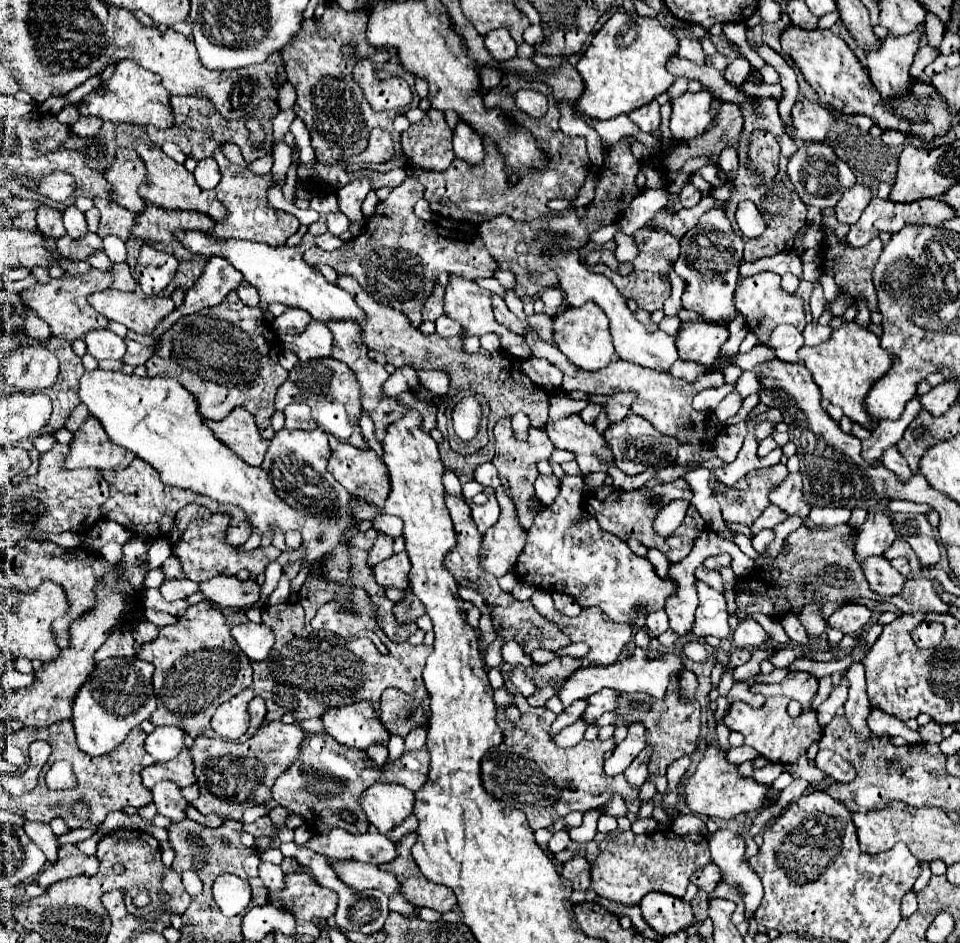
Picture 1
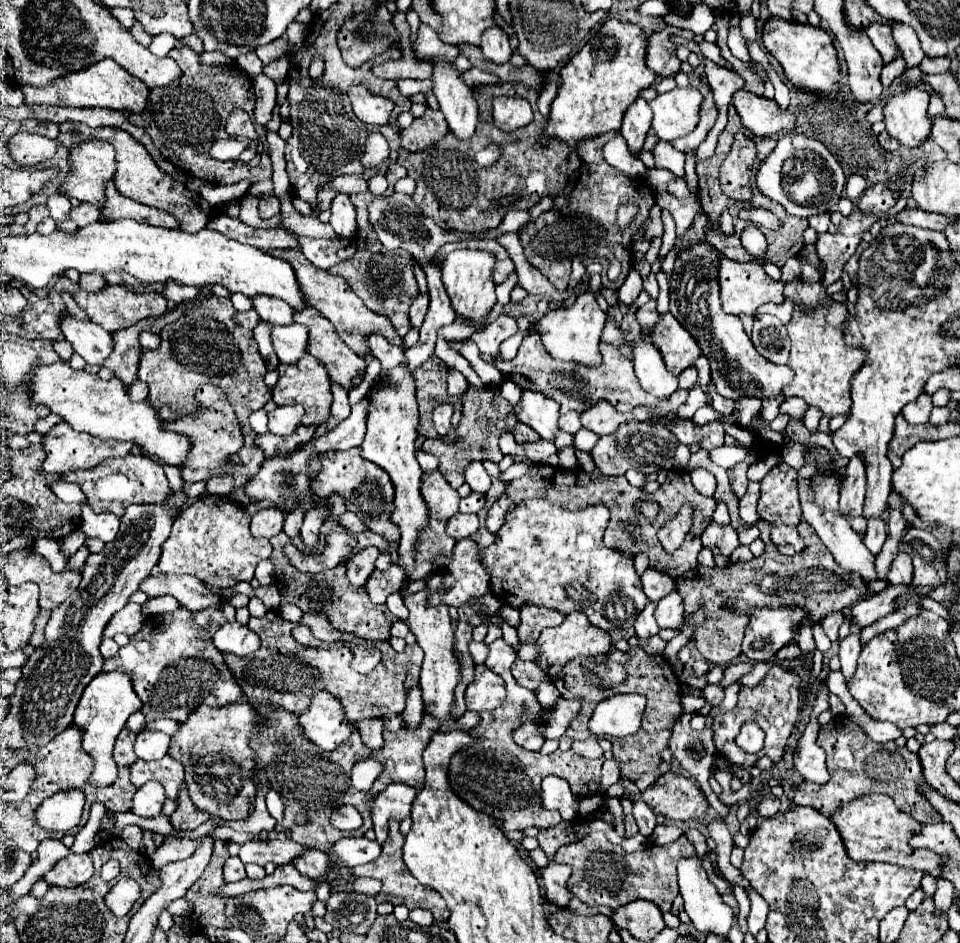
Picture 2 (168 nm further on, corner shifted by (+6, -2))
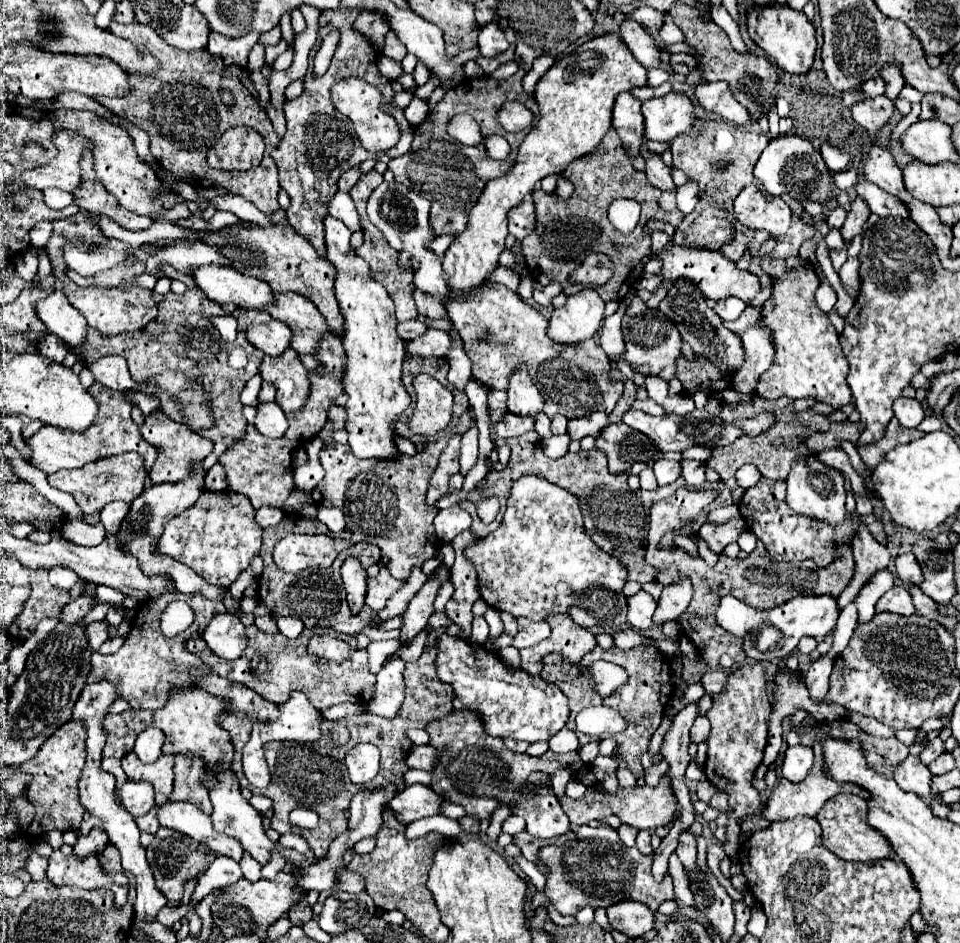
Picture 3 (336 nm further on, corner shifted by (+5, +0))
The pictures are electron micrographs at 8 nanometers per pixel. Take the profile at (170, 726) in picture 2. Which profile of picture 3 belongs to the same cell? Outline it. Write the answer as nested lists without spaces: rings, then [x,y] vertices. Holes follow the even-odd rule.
[[[126,710],[120,714],[108,714],[104,718],[106,744],[102,748],[102,770],[116,778],[116,786],[124,784],[128,778],[120,768],[120,760],[134,746],[136,736],[152,724],[150,710]]]

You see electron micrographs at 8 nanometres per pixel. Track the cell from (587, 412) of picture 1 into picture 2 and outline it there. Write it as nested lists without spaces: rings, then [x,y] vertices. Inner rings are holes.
[[[571,410],[571,412],[567,412],[567,414],[561,416],[561,430],[563,432],[575,434],[579,428],[581,428],[581,414],[579,412]]]

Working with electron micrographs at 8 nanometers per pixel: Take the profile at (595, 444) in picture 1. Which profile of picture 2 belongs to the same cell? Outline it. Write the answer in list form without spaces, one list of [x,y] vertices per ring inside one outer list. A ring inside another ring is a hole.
[[[523,390],[521,400],[515,406],[517,420],[531,426],[543,440],[553,442],[559,432],[559,404],[545,398],[541,392]]]

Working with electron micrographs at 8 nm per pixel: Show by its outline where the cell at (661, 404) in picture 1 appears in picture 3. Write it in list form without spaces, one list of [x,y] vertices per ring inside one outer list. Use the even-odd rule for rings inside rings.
[[[488,280],[470,292],[454,292],[448,288],[448,298],[444,308],[458,330],[464,352],[472,362],[472,376],[484,382],[488,388],[506,390],[510,372],[526,362],[528,372],[538,386],[542,398],[546,400],[546,416],[562,414],[566,418],[578,418],[590,412],[610,414],[622,396],[622,382],[610,382],[602,372],[612,370],[610,358],[594,342],[586,340],[580,344],[560,344],[550,340],[546,334],[548,320],[526,302],[518,298],[516,292],[500,284],[490,284]]]

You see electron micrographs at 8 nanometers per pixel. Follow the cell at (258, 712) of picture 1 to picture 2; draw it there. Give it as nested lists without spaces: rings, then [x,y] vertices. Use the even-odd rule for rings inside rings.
[[[213,606],[201,612],[179,608],[171,614],[157,614],[145,620],[145,626],[131,636],[129,644],[119,648],[117,656],[105,660],[103,672],[119,670],[131,676],[133,688],[143,702],[141,712],[147,722],[171,718],[185,722],[189,714],[201,706],[227,706],[243,700],[243,690],[237,684],[223,654],[213,646],[213,634],[225,622],[235,620],[233,606]]]

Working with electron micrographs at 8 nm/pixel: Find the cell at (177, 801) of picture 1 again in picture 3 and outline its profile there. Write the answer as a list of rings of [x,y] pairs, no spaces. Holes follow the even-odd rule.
[[[128,780],[126,784],[122,784],[122,788],[118,788],[120,800],[126,808],[126,812],[130,812],[132,816],[144,816],[154,808],[154,788],[150,788],[150,784],[146,782],[132,782]]]

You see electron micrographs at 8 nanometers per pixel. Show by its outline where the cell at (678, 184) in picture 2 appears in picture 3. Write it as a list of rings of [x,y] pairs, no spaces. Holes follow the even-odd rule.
[[[642,142],[640,146],[640,156],[646,160],[646,178],[650,184],[654,184],[656,188],[676,188],[674,180],[672,180],[672,174],[670,174],[670,168],[662,162],[662,158],[654,152],[650,152],[646,148],[646,144]]]

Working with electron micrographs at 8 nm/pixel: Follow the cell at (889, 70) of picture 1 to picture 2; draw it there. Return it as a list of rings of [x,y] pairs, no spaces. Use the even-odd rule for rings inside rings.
[[[899,86],[899,90],[885,98],[883,114],[887,132],[909,148],[921,146],[931,134],[931,116],[927,106],[927,90]]]

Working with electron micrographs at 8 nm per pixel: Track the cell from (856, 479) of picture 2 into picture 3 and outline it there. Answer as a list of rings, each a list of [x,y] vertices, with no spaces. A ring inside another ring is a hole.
[[[850,516],[856,524],[858,524],[858,532],[854,536],[854,576],[850,580],[850,584],[846,586],[846,590],[842,592],[842,596],[838,596],[838,604],[840,608],[848,606],[850,602],[856,600],[856,596],[860,594],[860,590],[870,582],[870,578],[888,568],[890,562],[890,552],[886,550],[886,546],[880,546],[868,532],[868,528],[858,520],[858,516]]]

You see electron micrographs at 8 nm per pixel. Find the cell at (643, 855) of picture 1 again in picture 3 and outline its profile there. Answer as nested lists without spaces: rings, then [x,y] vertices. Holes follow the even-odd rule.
[[[582,826],[576,830],[574,840],[562,846],[552,844],[540,848],[538,858],[548,868],[544,896],[564,916],[576,914],[584,906],[608,908],[610,904],[622,900],[642,902],[652,912],[656,912],[664,900],[674,898],[672,876],[666,874],[664,880],[658,884],[650,872],[652,856],[644,856],[636,848],[626,848],[620,842],[618,832],[606,826],[598,826],[598,828]]]

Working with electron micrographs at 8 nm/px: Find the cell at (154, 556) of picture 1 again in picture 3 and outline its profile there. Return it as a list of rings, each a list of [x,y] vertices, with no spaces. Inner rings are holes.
[[[106,620],[92,622],[90,626],[86,626],[86,636],[88,636],[90,650],[96,652],[108,640],[108,622]]]

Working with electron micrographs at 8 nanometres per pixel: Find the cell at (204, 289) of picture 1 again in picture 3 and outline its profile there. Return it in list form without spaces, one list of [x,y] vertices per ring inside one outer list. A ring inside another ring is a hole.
[[[94,382],[94,386],[90,386],[88,392],[98,402],[98,414],[96,414],[94,422],[90,424],[90,428],[84,432],[72,432],[72,430],[62,430],[62,428],[54,428],[54,426],[40,428],[32,438],[26,440],[28,446],[32,448],[30,464],[34,468],[42,470],[44,474],[52,474],[52,472],[58,472],[64,468],[80,468],[80,466],[88,464],[90,460],[102,458],[102,454],[122,454],[122,452],[134,450],[144,458],[144,470],[146,470],[146,474],[150,474],[150,468],[156,460],[156,450],[154,450],[154,446],[146,444],[146,440],[142,440],[138,426],[130,418],[132,406],[128,402],[124,402],[124,392],[110,392],[100,382]]]

